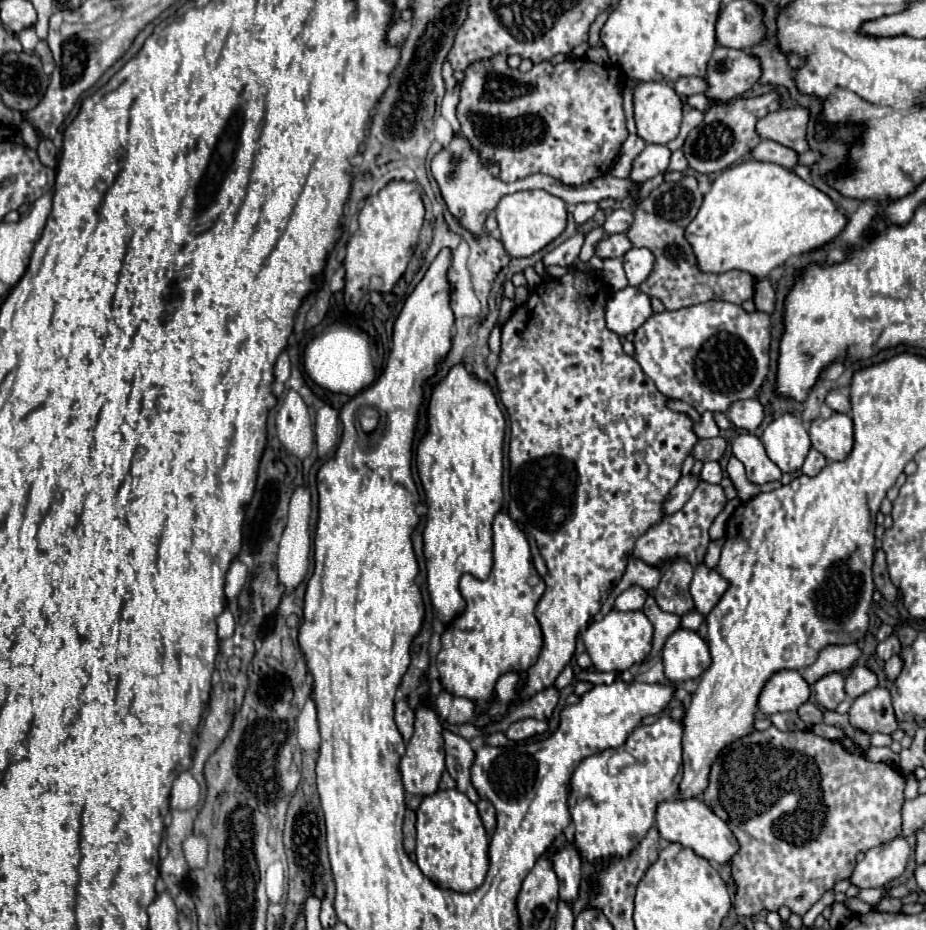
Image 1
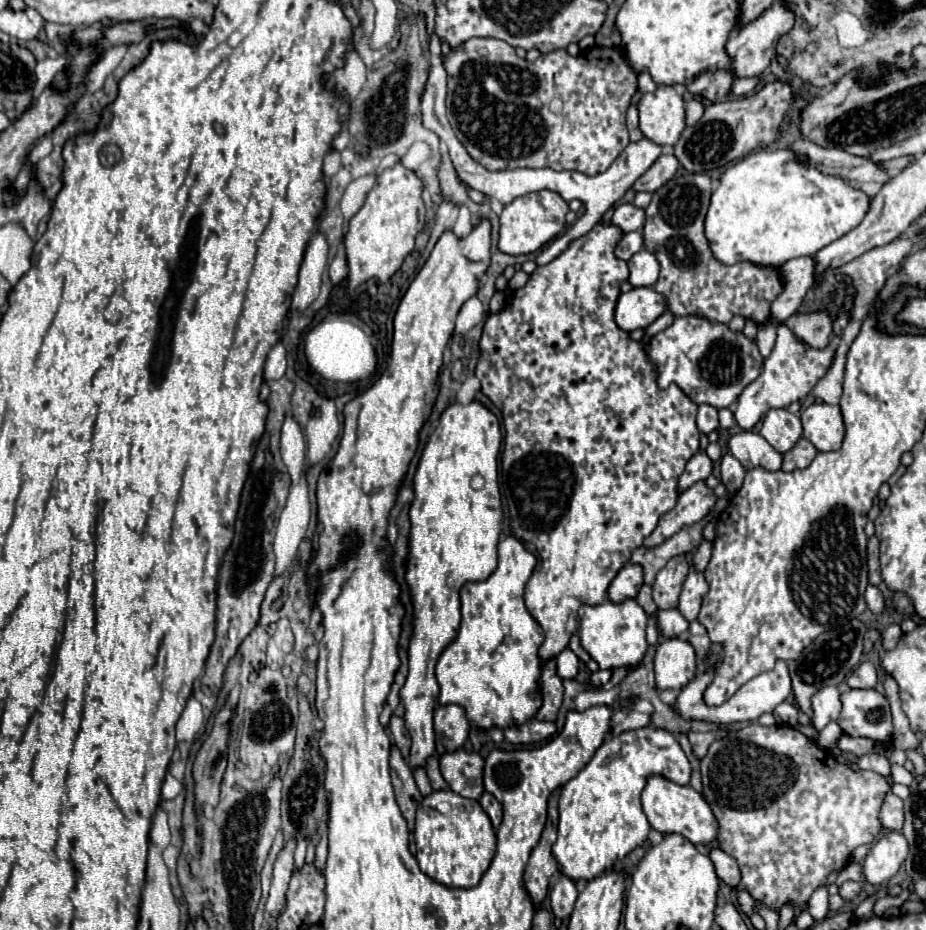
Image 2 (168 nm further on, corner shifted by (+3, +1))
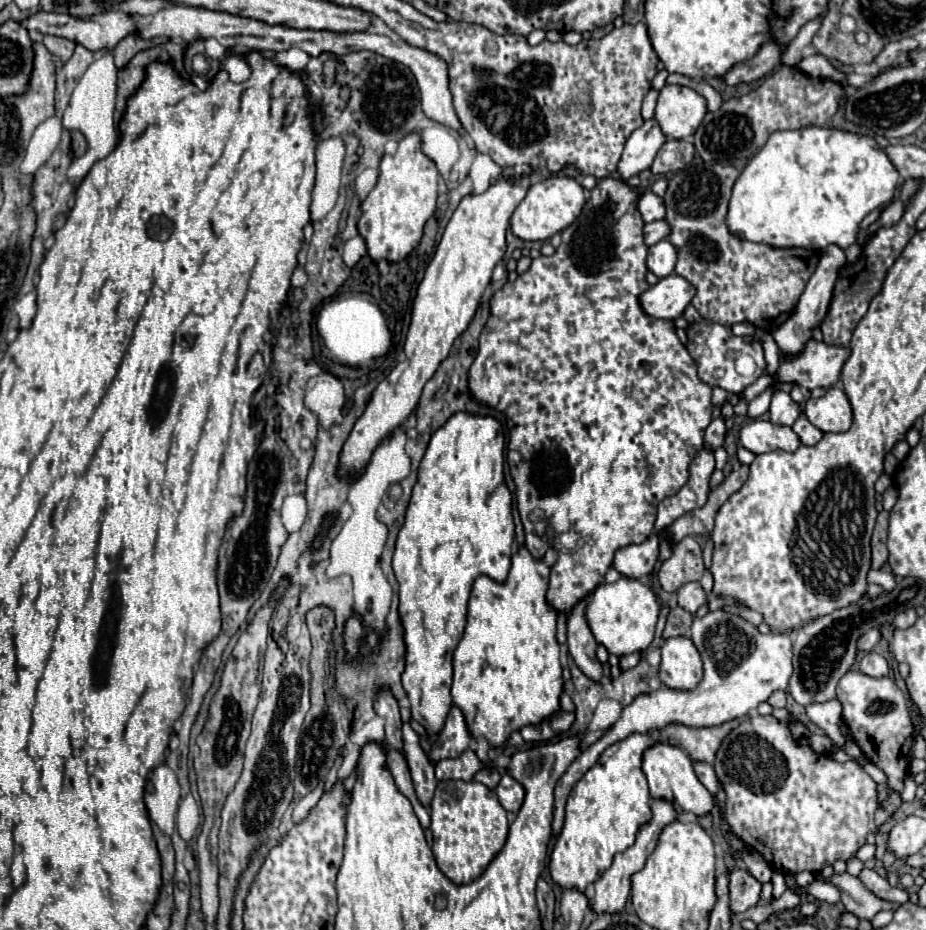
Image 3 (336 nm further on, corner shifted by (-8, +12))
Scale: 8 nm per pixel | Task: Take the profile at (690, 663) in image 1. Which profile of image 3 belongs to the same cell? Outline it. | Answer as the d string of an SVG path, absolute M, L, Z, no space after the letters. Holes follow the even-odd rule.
M687 636L667 638L661 646L659 680L675 690L691 690L703 678L703 660Z

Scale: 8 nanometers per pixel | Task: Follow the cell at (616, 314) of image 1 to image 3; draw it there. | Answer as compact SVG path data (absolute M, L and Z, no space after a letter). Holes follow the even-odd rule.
M671 274L667 278L661 278L655 286L649 286L641 294L639 302L649 316L673 320L683 314L685 306L691 302L693 296L695 288L681 276Z

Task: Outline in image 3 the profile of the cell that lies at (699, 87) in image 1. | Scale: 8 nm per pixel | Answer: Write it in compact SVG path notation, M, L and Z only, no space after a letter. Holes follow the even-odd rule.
M765 42L757 54L749 60L743 60L743 62L737 62L725 76L723 76L723 82L727 86L737 86L741 82L753 82L753 80L759 80L763 78L765 74L769 74L777 64L779 64L779 56L783 52L785 46L779 46L779 44L771 44L771 42Z

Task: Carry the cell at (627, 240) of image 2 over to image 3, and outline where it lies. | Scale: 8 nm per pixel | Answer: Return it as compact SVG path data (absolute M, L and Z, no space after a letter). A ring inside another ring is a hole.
M657 220L657 222L651 222L651 224L645 224L643 228L643 236L645 236L645 246L651 246L651 244L657 244L659 240L667 238L667 222L665 220Z

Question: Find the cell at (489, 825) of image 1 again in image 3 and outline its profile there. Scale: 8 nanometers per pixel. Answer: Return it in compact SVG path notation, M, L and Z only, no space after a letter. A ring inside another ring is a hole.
M503 774L499 786L495 788L495 792L497 792L497 796L499 796L501 806L503 806L507 812L513 812L513 814L519 812L519 808L521 808L521 804L523 804L525 790L523 790L523 786L521 786L517 780L513 780L509 774Z

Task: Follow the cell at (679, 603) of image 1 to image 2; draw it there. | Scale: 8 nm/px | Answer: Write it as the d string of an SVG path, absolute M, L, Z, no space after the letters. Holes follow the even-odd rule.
M678 555L670 559L670 563L656 575L656 581L652 585L652 597L660 609L670 609L678 605L678 595L682 591L682 583L688 577L688 571L690 565L686 557Z

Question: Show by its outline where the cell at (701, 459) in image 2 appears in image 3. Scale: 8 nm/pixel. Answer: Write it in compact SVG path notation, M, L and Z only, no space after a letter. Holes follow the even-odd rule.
M717 418L705 430L705 446L717 450L723 446L723 438L725 438L725 422L723 418Z

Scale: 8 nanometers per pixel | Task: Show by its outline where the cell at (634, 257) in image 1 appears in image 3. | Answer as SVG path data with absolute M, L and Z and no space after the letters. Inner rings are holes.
M661 240L657 244L653 244L649 248L647 254L647 268L657 276L657 278L665 278L669 274L673 274L675 268L675 260L677 260L677 250L669 240Z

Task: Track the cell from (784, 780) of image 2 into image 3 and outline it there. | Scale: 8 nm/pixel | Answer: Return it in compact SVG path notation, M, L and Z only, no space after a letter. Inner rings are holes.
M753 716L745 722L741 722L719 746L717 750L717 756L715 756L715 774L721 782L721 786L725 788L727 792L727 812L725 812L725 818L727 818L727 824L731 826L731 832L743 840L745 848L747 850L755 850L763 856L765 862L771 864L771 868L779 874L799 874L803 870L811 872L811 874L821 874L821 870L825 866L833 866L835 860L849 860L849 856L853 856L853 852L857 848L861 848L865 844L865 836L869 832L875 832L875 822L873 822L873 816L875 816L875 810L879 806L879 794L877 794L877 784L875 780L855 762L837 762L833 760L827 752L825 754L819 754L815 752L811 746L807 744L801 744L793 738L791 734L791 728L787 722L779 722L775 716Z

